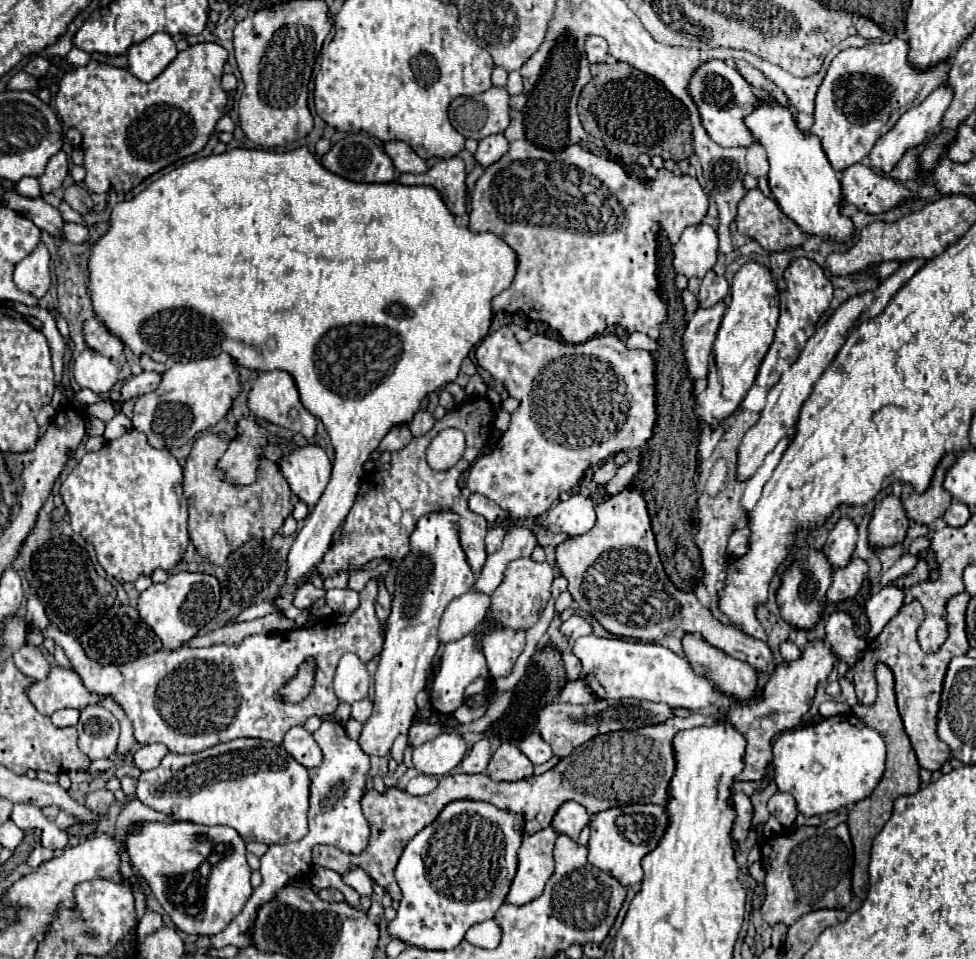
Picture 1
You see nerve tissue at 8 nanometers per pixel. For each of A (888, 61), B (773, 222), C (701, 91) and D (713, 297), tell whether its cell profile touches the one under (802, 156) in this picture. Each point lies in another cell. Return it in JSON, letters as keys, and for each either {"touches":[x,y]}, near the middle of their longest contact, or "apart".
{"A":{"touches":[823,151]},"B":{"touches":[788,216]},"C":{"touches":[748,127]},"D":"apart"}

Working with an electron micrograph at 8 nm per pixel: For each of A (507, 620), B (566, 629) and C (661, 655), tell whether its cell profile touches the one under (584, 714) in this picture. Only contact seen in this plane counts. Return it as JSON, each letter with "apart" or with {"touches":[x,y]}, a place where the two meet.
{"A":"apart","B":"apart","C":{"touches":[637,698]}}

